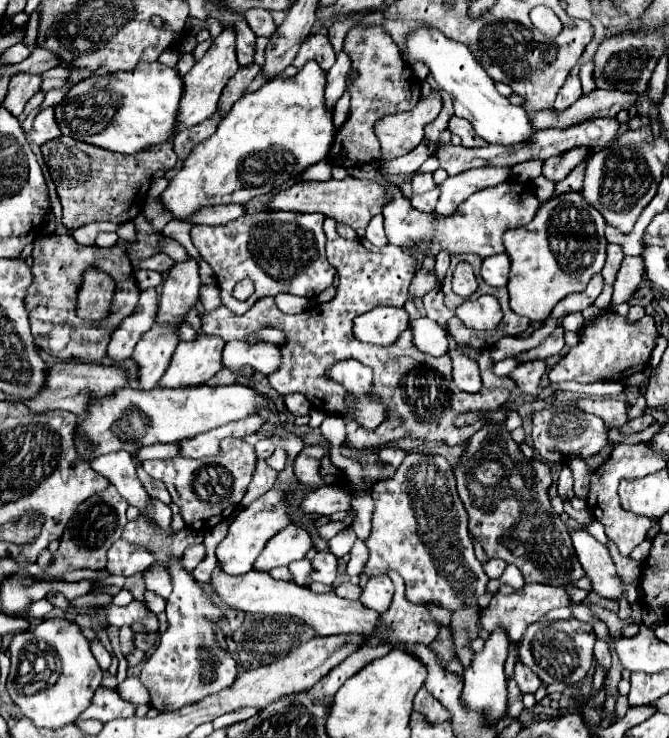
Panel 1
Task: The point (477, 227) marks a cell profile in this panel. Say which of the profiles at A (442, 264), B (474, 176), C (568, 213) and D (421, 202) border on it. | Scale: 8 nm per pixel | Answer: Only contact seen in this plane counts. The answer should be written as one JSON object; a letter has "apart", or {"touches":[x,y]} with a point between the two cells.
{"A":{"touches":[444,251]},"B":{"touches":[466,198]},"C":{"touches":[518,227]},"D":{"touches":[418,209]}}

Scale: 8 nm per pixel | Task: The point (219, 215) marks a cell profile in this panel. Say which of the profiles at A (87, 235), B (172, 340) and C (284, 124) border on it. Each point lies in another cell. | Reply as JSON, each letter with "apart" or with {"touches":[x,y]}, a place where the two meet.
{"A":"apart","B":"apart","C":{"touches":[214,205]}}

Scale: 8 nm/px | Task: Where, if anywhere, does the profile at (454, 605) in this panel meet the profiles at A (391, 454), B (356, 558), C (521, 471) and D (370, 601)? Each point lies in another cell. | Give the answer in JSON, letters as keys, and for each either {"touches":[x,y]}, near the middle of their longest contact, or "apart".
{"A":{"touches":[402,460]},"B":{"touches":[368,556]},"C":{"touches":[460,500]},"D":{"touches":[378,574]}}

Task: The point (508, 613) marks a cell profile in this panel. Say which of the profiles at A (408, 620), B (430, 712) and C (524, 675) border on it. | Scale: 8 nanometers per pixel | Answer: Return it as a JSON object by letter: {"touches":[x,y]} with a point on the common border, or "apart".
{"A":"apart","B":"apart","C":"apart"}

